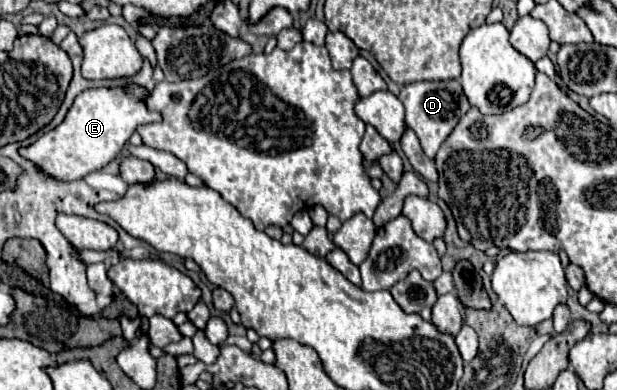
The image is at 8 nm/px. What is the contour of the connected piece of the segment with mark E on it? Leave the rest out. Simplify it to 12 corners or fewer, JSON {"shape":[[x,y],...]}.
{"shape":[[91,88],[19,154],[53,180],[109,164],[161,114],[145,88]]}

